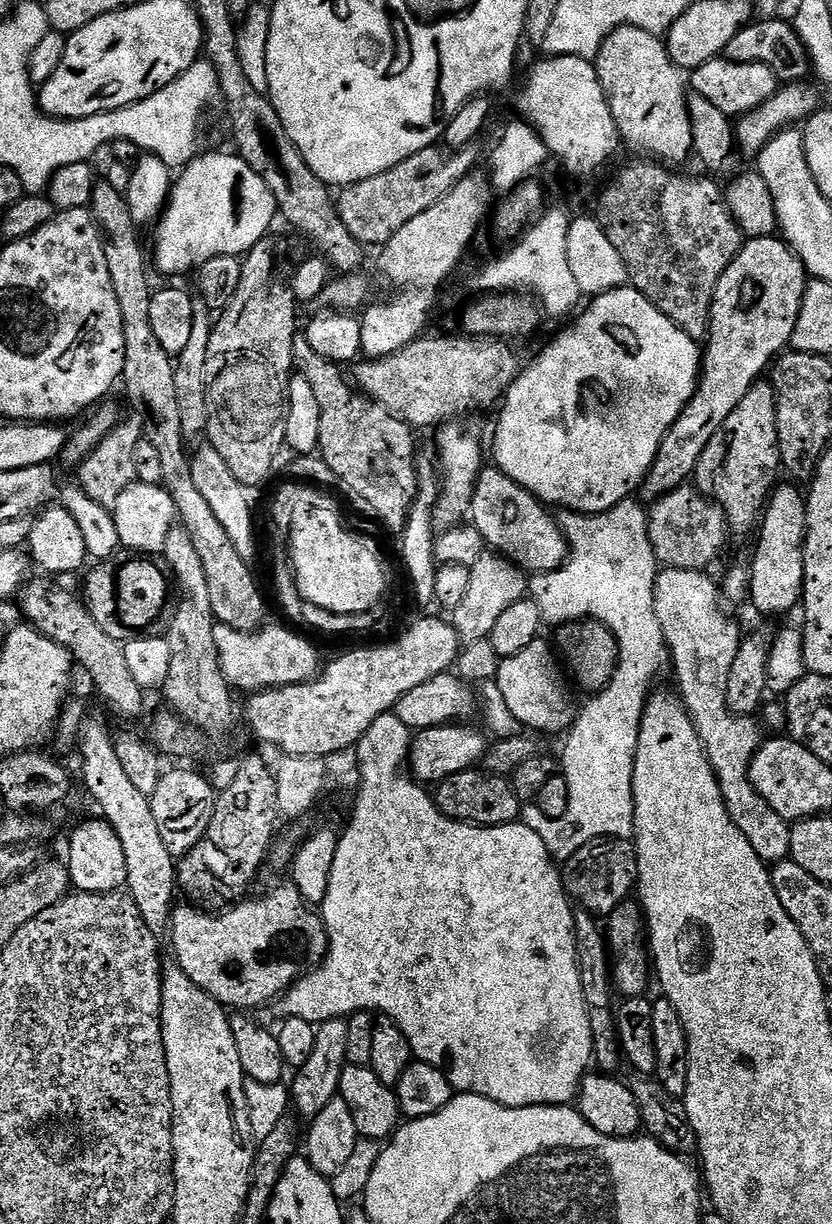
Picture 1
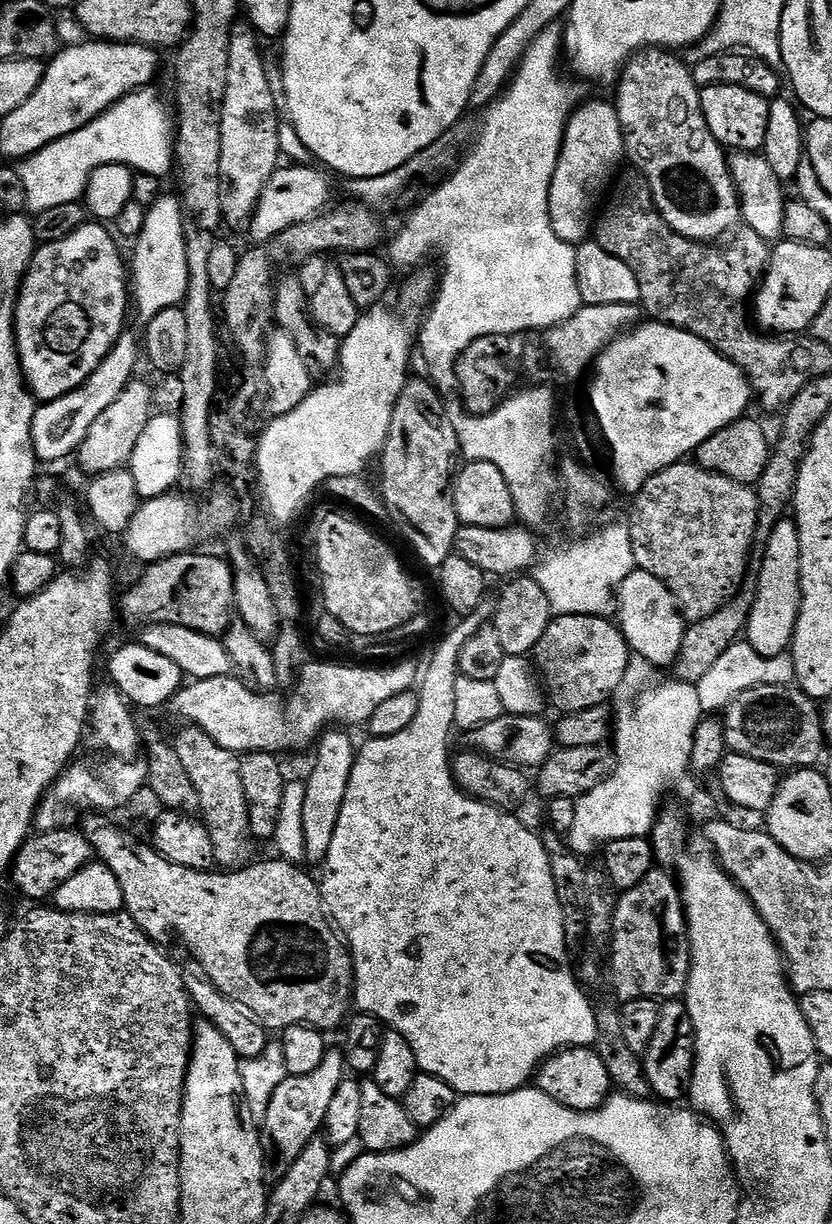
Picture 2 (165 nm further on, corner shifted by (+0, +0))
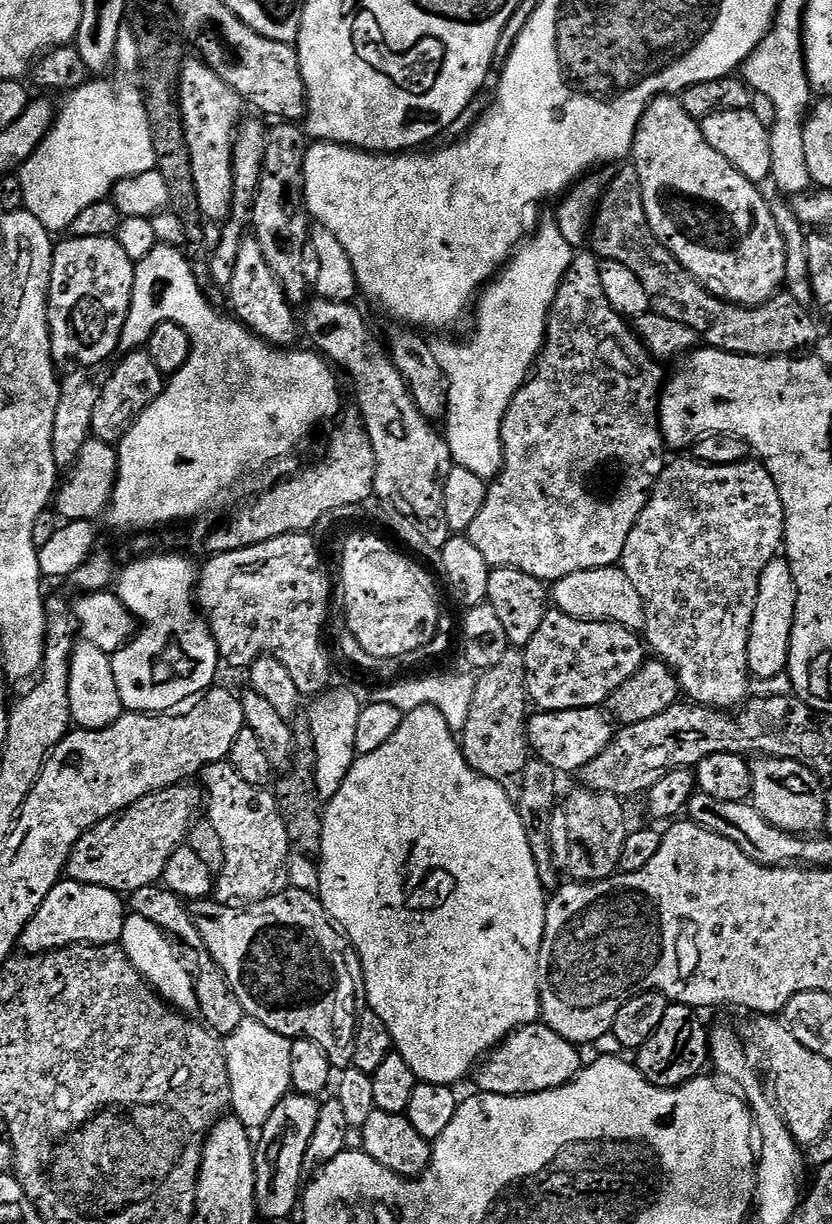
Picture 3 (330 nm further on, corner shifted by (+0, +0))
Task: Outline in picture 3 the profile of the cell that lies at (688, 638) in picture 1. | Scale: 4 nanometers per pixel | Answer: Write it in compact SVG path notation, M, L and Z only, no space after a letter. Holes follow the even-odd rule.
M623 567L595 568L555 581L550 588L551 603L559 612L579 620L610 620L633 630L645 627L644 600L626 578Z

